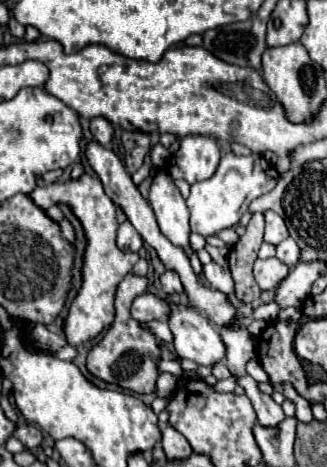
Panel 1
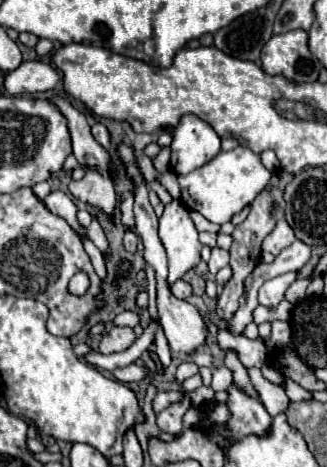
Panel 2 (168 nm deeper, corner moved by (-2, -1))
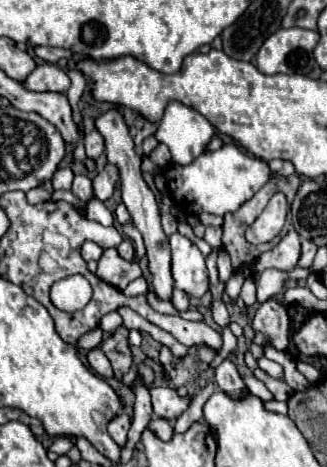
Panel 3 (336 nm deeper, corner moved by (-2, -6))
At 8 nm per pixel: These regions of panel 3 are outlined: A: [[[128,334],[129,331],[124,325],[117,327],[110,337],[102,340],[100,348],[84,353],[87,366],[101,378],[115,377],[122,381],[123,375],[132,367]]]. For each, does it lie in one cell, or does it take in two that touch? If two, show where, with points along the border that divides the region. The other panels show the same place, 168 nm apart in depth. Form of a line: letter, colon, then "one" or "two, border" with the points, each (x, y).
A: two, border (100, 348), (110, 363), (114, 376)

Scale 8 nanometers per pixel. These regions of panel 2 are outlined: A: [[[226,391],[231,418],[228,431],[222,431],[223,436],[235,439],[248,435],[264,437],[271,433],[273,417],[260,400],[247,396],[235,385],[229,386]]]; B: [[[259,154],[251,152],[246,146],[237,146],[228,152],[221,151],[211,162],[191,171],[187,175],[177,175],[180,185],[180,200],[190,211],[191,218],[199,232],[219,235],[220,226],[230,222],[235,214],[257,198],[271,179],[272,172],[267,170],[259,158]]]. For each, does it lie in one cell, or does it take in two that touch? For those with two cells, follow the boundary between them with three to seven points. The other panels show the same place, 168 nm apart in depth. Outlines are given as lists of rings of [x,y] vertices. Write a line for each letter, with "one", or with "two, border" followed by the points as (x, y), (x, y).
A: one
B: two, border (190, 211), (195, 209), (219, 226)

